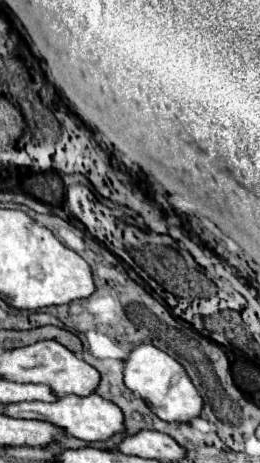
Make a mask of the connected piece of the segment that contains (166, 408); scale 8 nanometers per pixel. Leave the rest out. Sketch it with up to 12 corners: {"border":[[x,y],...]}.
{"border":[[152,344],[132,350],[126,386],[166,422],[204,400],[184,366]]}

